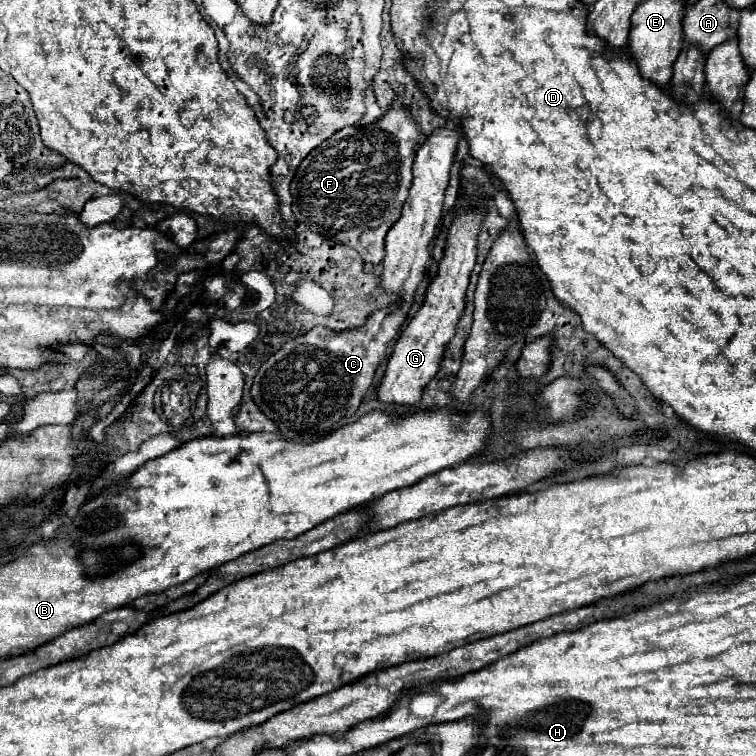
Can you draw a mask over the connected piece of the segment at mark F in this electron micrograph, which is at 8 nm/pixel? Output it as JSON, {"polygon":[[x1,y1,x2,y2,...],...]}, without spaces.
{"polygon":[[394,100,388,112,368,126,346,126,334,132,302,160,292,178,290,192,294,198,294,216,312,232,320,236,334,236,338,244,358,250,366,268,376,268,384,258,384,236,388,228,400,218,400,210,408,198,408,190,412,186,412,162,420,136,422,134,416,118,400,100]]}

